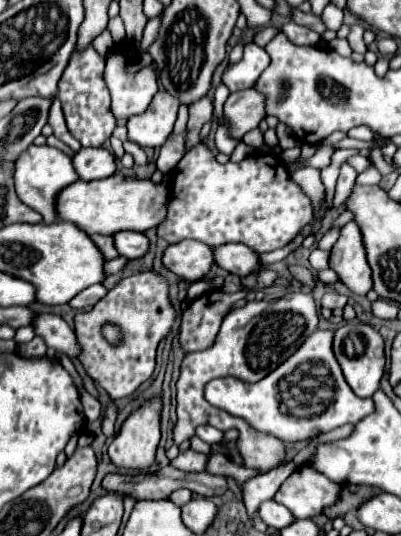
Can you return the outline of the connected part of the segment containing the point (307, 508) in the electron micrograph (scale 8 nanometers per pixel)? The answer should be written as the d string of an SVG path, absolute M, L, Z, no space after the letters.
M297 468L273 496L275 502L283 504L295 518L313 518L323 512L325 506L337 502L339 486L317 474L313 468Z

